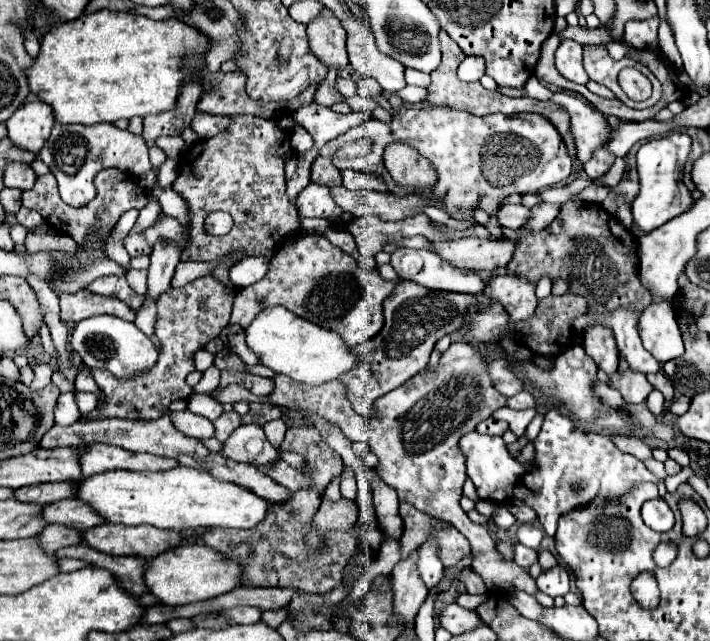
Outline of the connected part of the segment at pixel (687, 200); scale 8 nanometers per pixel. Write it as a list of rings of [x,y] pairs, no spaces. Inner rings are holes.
[[[669,132],[657,140],[651,140],[643,144],[637,152],[637,172],[639,172],[639,194],[631,202],[631,214],[633,222],[643,230],[651,232],[671,218],[683,214],[687,206],[693,204],[693,198],[685,184],[681,182],[681,170],[687,160],[687,154],[691,150],[691,138],[681,132]]]

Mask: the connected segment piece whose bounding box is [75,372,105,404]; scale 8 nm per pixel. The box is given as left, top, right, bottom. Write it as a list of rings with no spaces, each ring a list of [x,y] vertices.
[[[79,372],[77,380],[75,380],[75,388],[77,388],[79,392],[91,392],[91,394],[95,394],[99,404],[103,404],[103,402],[105,402],[103,392],[99,390],[99,386],[95,384],[95,380],[93,380],[93,378],[91,378],[87,372]]]

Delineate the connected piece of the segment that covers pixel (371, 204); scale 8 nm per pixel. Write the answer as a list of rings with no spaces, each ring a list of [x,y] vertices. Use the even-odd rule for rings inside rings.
[[[333,186],[331,198],[343,210],[357,216],[377,214],[383,220],[401,220],[407,216],[415,216],[421,208],[429,206],[417,194],[409,194],[397,198],[393,194],[379,194],[375,190],[347,190],[345,186]]]

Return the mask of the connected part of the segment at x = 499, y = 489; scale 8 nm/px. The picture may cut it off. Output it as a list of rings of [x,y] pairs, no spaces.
[[[549,410],[545,414],[545,422],[543,422],[537,438],[533,441],[533,445],[537,454],[535,454],[534,460],[527,464],[519,464],[517,460],[513,460],[509,456],[507,446],[501,436],[487,436],[487,434],[479,434],[479,432],[469,432],[463,436],[461,450],[467,454],[467,476],[473,480],[479,500],[495,500],[495,502],[503,502],[507,498],[523,500],[525,504],[529,504],[537,512],[541,526],[551,537],[555,536],[557,520],[563,512],[591,502],[597,496],[597,492],[603,498],[621,498],[637,482],[661,484],[661,480],[655,474],[651,474],[641,460],[637,460],[631,454],[621,452],[609,436],[599,436],[599,434],[589,432],[585,426],[563,416],[559,410]]]

